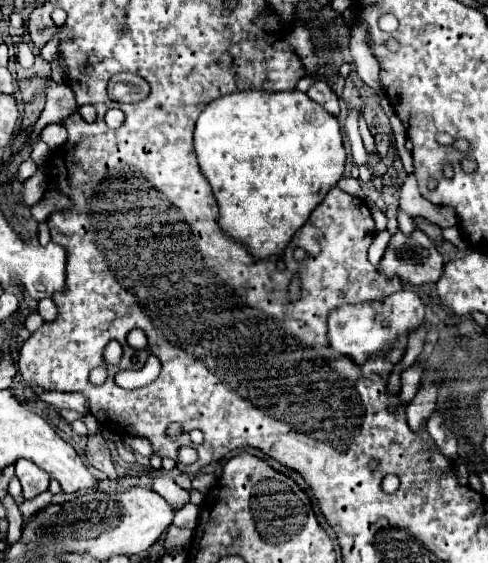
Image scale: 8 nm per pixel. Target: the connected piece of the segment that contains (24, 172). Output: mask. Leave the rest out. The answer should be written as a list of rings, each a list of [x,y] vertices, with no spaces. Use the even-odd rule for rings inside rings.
[[[28,158],[28,160],[24,160],[24,162],[20,164],[20,168],[18,168],[18,172],[16,172],[16,178],[18,178],[20,182],[24,182],[24,180],[28,180],[28,178],[36,172],[36,168],[38,168],[36,162]]]

